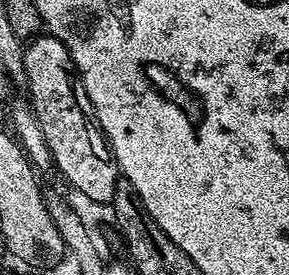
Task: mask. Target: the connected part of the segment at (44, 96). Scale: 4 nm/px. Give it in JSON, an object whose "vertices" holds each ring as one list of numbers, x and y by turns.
{"vertices":[[39,35,29,42,24,49,24,67,26,68,25,92,30,92,28,104,34,110,36,119,40,119,40,131,44,131,44,139,48,139,48,151,52,151,54,169,62,172,62,177,78,193,83,193,90,201,98,205,109,206,116,195,116,187,120,180,118,162,110,152,110,143,102,134,102,128,94,120,94,108,88,99,88,91,84,91,84,83,74,65,72,55,60,39,49,35]]}

